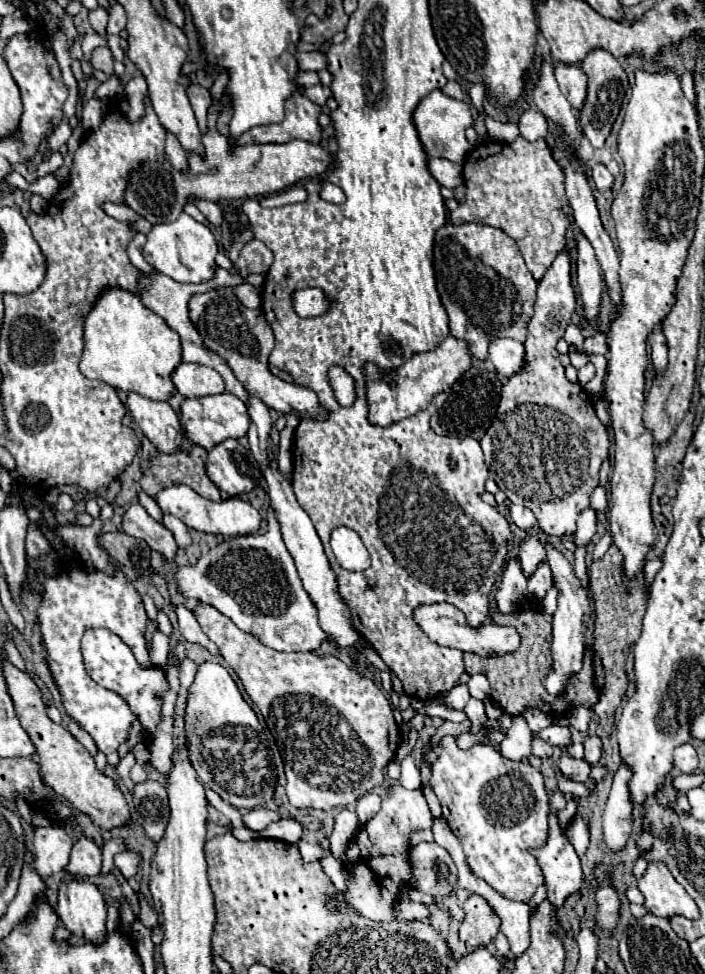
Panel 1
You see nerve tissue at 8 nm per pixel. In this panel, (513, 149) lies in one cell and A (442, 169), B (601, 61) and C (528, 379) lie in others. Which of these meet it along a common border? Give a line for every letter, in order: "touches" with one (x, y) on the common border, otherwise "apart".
A: touches (462, 174)
B: apart
C: touches (550, 265)

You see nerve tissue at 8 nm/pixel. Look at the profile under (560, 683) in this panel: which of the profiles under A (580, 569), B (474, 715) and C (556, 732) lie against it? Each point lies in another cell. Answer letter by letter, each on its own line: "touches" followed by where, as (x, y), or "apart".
A: touches (578, 578)
B: apart
C: apart

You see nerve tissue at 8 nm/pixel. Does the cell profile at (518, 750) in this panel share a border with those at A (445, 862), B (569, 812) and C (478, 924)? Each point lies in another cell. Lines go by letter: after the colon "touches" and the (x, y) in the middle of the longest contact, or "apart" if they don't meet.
A: apart
B: apart
C: apart

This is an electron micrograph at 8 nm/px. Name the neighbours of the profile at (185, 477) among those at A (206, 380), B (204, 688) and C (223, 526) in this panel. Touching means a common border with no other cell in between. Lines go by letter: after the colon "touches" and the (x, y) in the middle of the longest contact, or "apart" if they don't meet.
A: apart
B: apart
C: touches (192, 489)

